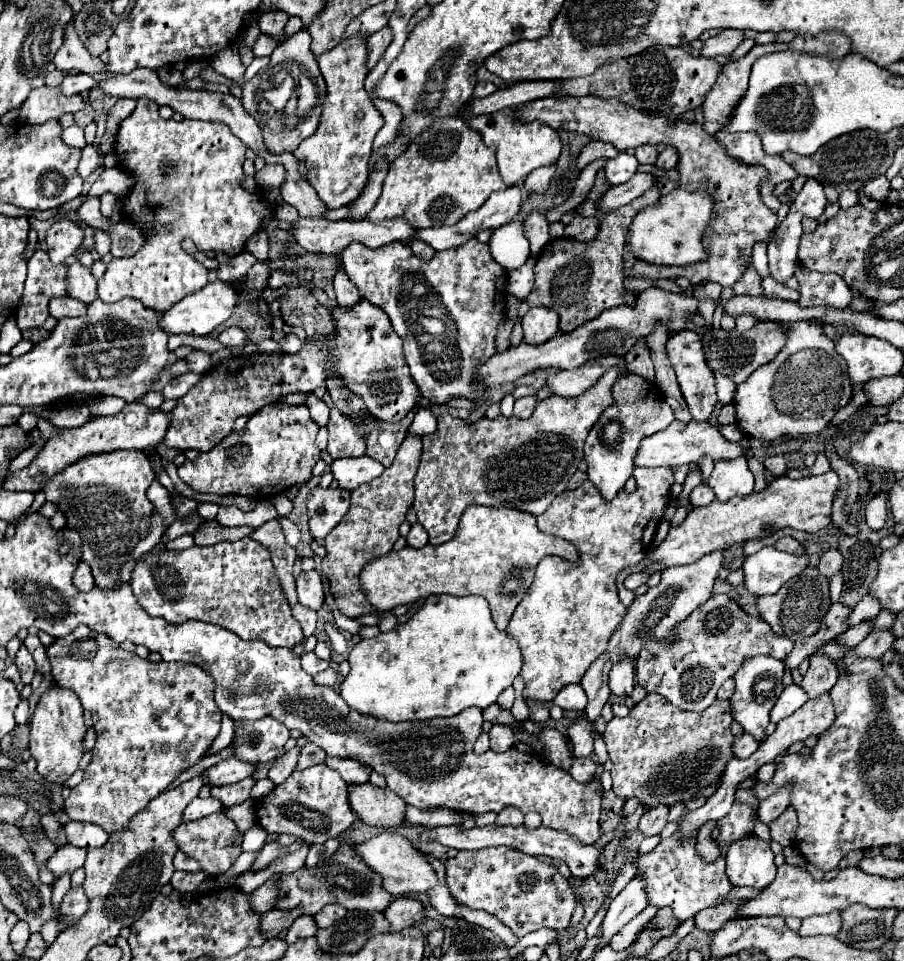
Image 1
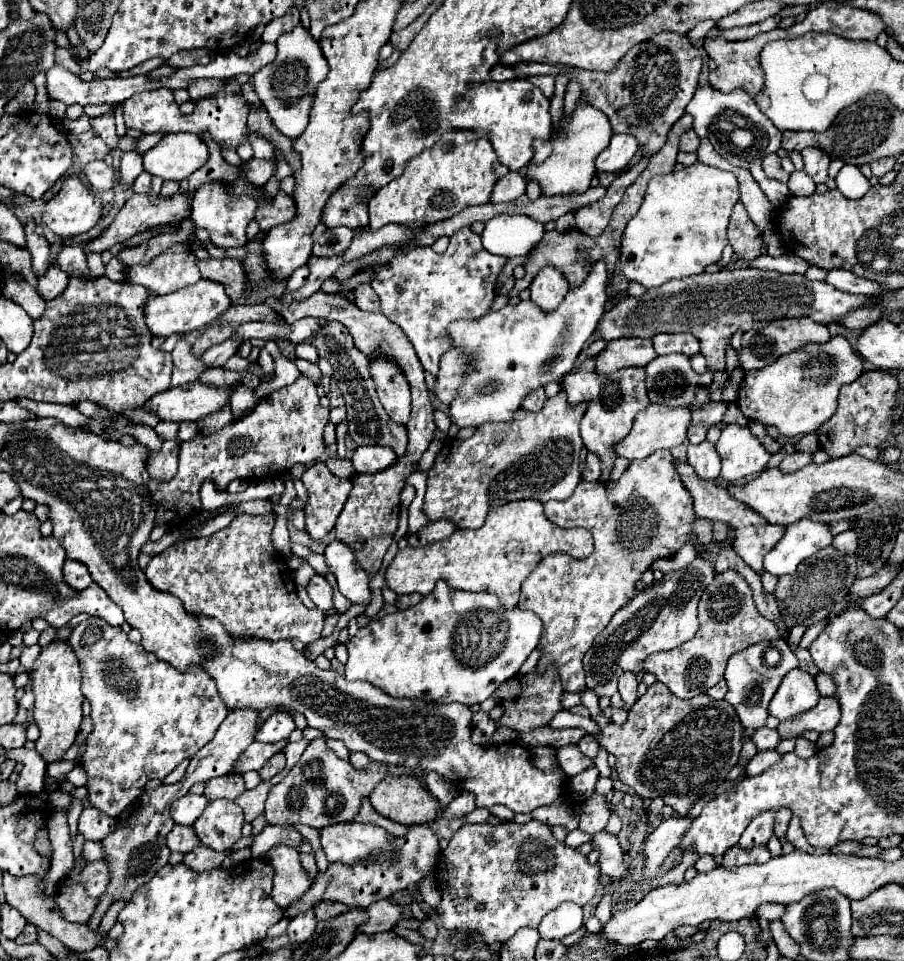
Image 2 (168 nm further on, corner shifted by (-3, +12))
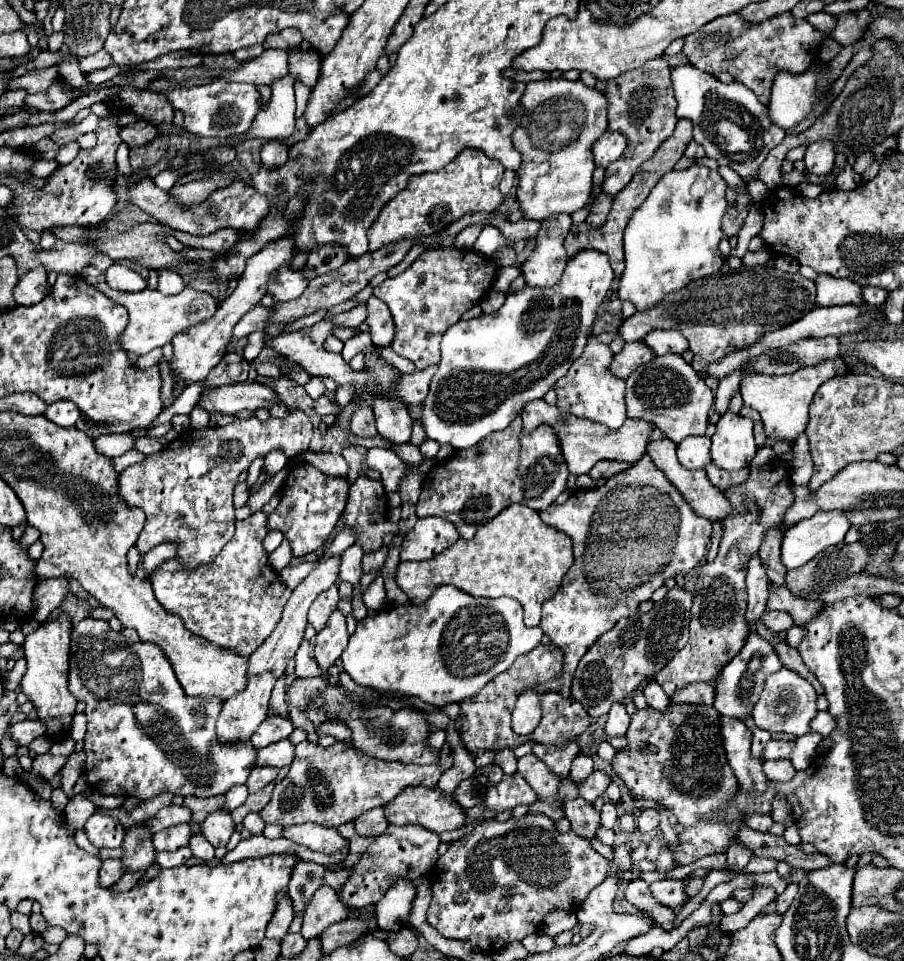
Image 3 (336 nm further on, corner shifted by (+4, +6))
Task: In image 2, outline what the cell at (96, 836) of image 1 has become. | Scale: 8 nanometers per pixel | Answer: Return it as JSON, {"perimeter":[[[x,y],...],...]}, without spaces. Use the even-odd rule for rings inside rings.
{"perimeter":[[[88,806],[82,810],[80,820],[78,820],[78,832],[86,838],[86,840],[102,840],[104,836],[108,836],[108,832],[112,832],[114,828],[114,818],[108,814],[102,814],[100,810]]]}

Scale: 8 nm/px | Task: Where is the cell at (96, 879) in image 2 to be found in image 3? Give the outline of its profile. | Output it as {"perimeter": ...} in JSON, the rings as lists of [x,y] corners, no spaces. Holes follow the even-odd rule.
{"perimeter":[[[109,858],[109,860],[103,862],[103,866],[101,866],[101,874],[99,874],[99,878],[101,878],[101,886],[105,886],[105,888],[113,886],[121,876],[123,876],[123,862],[121,862],[121,860],[113,860],[113,858]]]}

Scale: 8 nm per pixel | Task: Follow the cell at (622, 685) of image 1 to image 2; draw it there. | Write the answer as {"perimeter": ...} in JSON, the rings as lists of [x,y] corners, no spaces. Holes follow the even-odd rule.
{"perimeter":[[[624,672],[620,676],[620,682],[618,682],[618,692],[622,696],[622,700],[632,706],[636,702],[636,688],[638,688],[638,680],[636,680],[636,674],[634,672]]]}

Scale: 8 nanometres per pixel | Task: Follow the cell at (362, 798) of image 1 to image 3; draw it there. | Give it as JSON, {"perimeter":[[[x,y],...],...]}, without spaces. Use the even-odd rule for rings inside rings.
{"perimeter":[[[405,788],[393,802],[385,806],[385,818],[389,824],[419,824],[423,828],[429,828],[431,832],[447,832],[457,830],[465,824],[465,810],[457,806],[457,802],[451,798],[451,794],[439,790],[439,788]]]}

